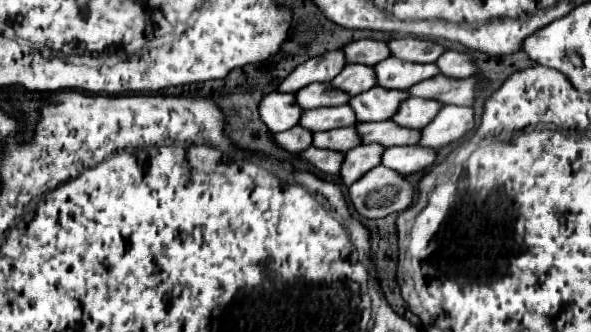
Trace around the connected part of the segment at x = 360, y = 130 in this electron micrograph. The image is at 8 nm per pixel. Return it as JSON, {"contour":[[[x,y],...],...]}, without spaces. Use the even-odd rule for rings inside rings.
{"contour":[[[391,120],[385,122],[357,122],[355,130],[361,138],[361,144],[381,144],[385,148],[389,146],[405,146],[405,144],[417,144],[419,130],[399,128],[397,124],[391,124]]]}

